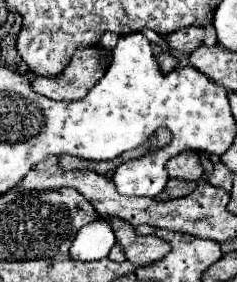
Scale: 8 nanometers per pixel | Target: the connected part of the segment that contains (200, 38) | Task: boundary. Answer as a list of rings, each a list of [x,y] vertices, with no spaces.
[[[191,25],[191,27],[183,27],[171,35],[165,35],[165,41],[169,43],[171,49],[183,51],[183,53],[191,53],[201,45],[217,45],[217,33],[213,29],[213,25]]]

